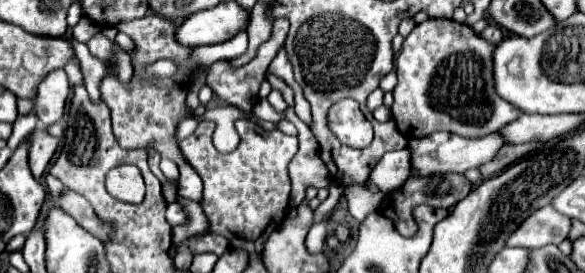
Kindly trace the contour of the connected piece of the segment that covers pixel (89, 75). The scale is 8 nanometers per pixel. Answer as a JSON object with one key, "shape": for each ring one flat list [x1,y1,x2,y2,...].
{"shape":[[71,36,69,41,72,48,74,48,74,54,80,60,80,70,82,70,82,76,84,76,86,90,88,90,93,102,99,102,98,96,100,96,102,78,106,78,106,74,118,74,118,68,114,64,110,64,110,62,102,62,102,60,94,58,90,54,88,46,78,42,76,38]]}

